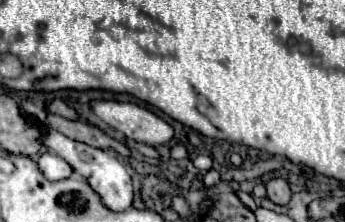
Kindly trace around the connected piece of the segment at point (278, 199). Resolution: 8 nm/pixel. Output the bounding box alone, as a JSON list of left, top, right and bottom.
[266,178,292,204]

